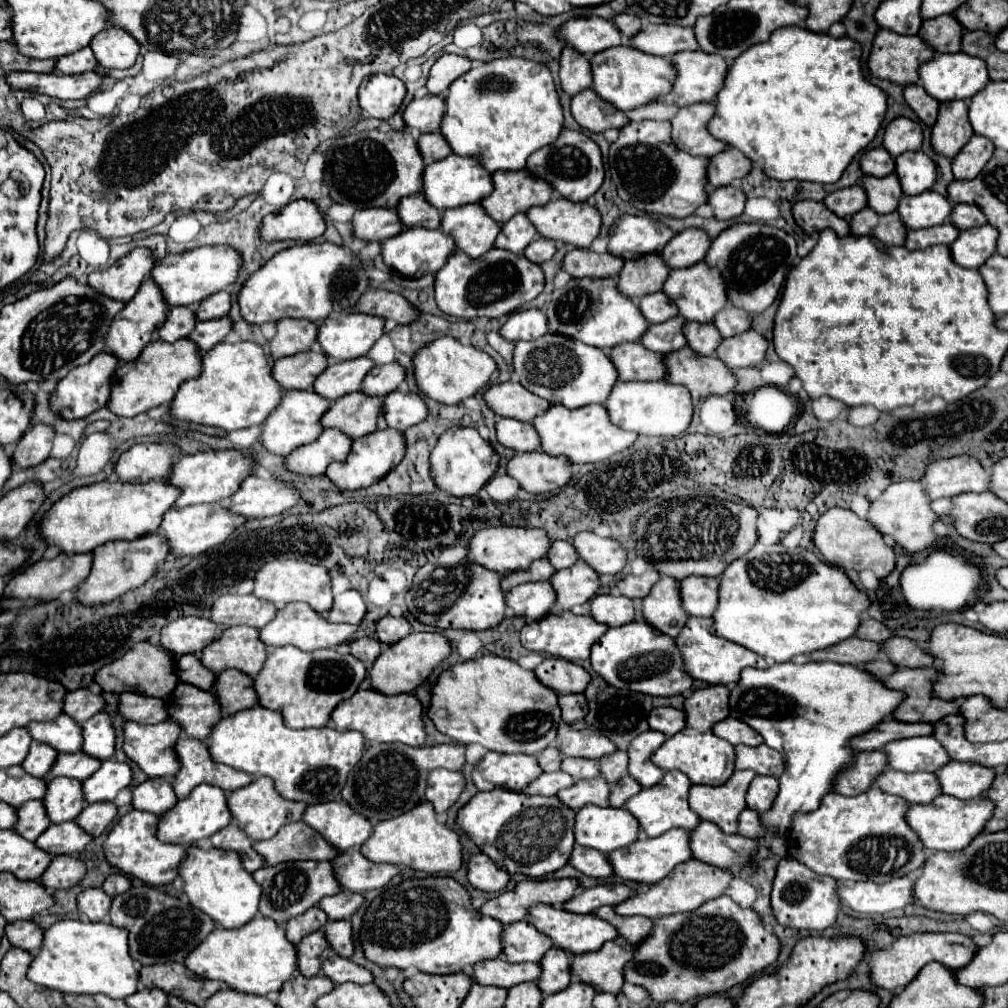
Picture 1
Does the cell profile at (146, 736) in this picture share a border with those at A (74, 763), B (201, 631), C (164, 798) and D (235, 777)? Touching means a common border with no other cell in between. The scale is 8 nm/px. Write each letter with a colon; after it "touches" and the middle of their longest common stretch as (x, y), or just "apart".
A: apart
B: apart
C: touches (160, 777)
D: touches (176, 756)

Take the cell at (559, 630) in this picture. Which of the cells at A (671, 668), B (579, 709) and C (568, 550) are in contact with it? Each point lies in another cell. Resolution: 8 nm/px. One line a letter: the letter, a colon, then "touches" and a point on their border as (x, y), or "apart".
A: touches (596, 641)
B: apart
C: apart

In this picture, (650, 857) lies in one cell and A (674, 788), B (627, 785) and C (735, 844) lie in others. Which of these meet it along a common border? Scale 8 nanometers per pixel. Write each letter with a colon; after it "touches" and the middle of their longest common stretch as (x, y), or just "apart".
A: touches (665, 832)
B: apart
C: touches (689, 844)

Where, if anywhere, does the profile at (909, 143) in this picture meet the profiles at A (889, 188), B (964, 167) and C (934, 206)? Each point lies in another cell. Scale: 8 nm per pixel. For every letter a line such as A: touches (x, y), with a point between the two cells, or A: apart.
A: apart
B: apart
C: apart

